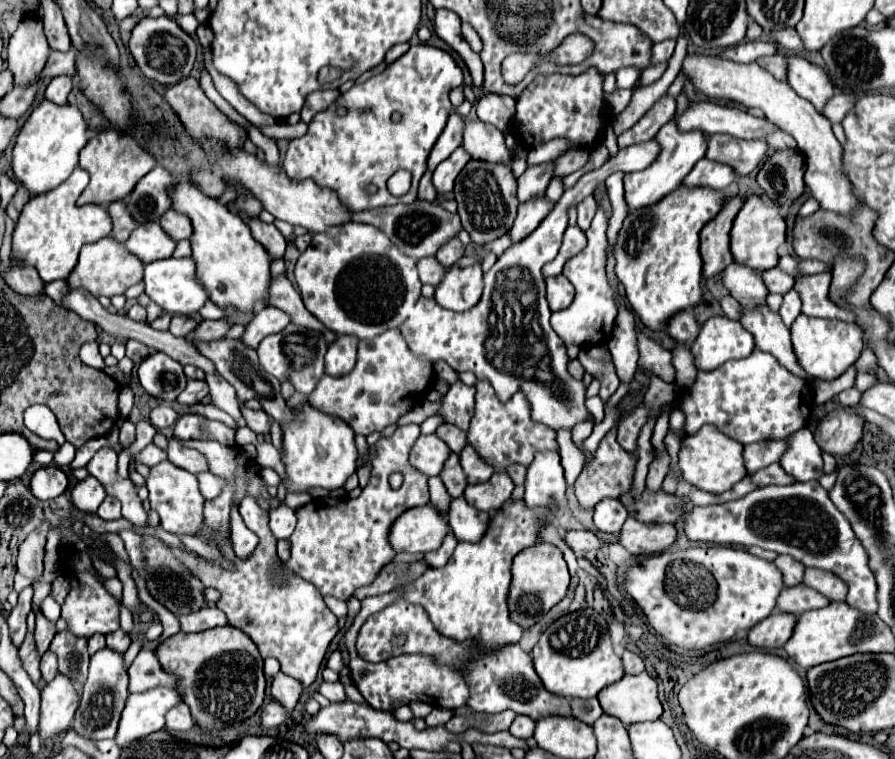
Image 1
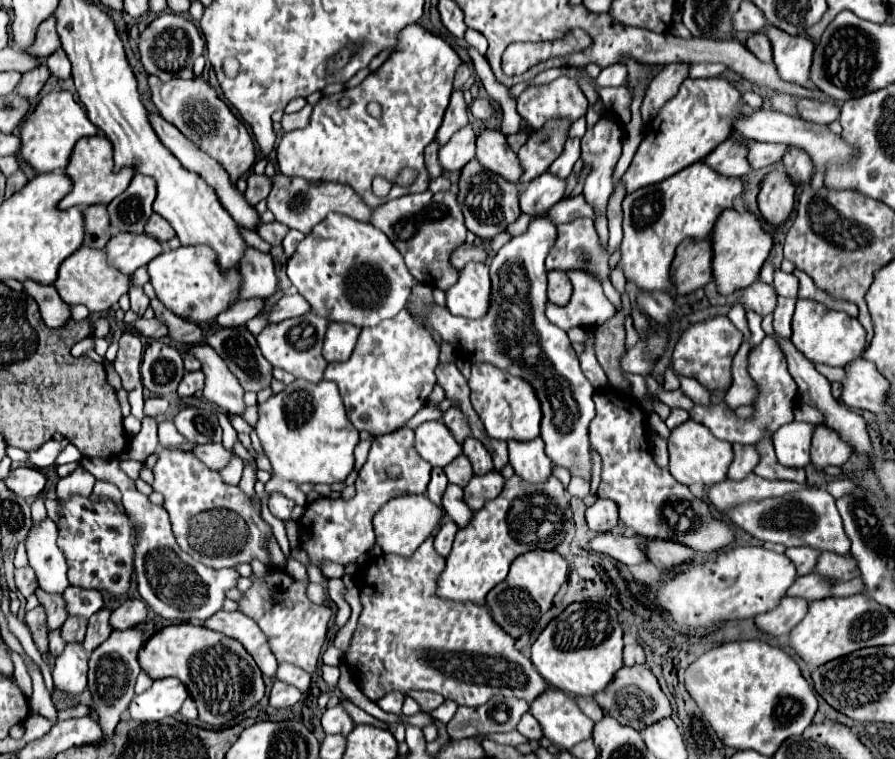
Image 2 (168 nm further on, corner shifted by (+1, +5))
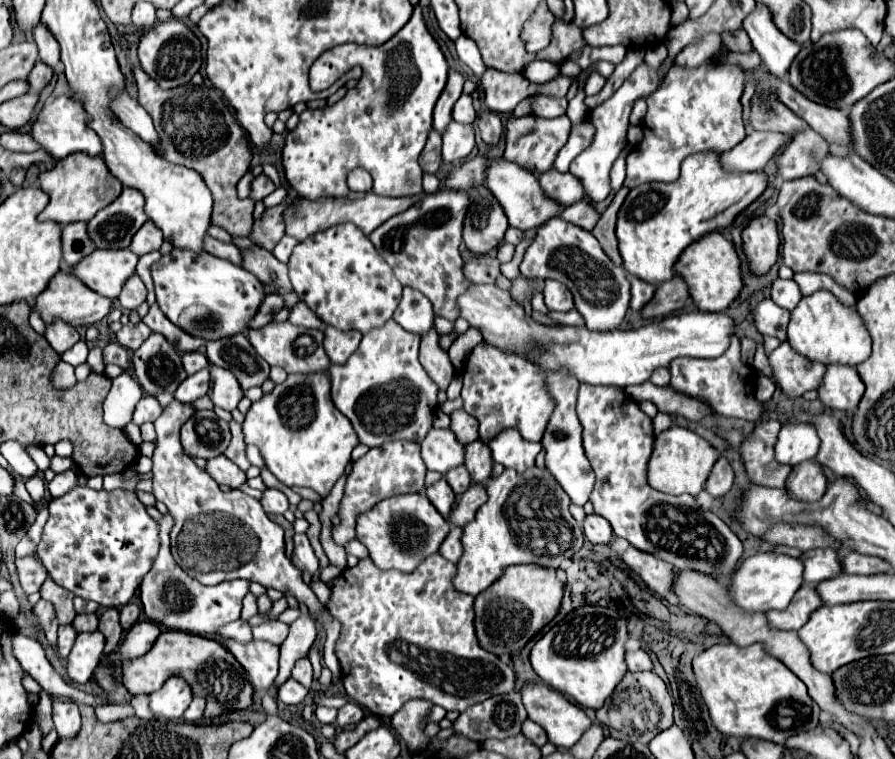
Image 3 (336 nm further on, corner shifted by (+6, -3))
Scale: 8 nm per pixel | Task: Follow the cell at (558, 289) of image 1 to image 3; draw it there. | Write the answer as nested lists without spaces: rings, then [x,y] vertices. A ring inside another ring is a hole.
[[[547,279],[543,287],[543,295],[545,295],[545,305],[549,311],[571,311],[573,309],[571,291],[559,281]]]

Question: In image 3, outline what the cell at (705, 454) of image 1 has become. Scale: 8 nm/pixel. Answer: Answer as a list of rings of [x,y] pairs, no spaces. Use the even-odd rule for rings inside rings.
[[[673,425],[655,439],[653,455],[649,459],[649,485],[669,495],[683,495],[683,493],[699,495],[705,489],[705,483],[717,459],[719,459],[717,449],[711,447],[703,437],[699,437],[689,429]]]

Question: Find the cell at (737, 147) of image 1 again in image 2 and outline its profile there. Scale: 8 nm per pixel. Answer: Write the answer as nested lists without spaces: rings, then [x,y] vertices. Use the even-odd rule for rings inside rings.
[[[746,141],[750,147],[750,165],[752,169],[760,169],[760,167],[770,167],[776,165],[784,153],[786,153],[786,145],[782,143],[758,143],[758,141]]]

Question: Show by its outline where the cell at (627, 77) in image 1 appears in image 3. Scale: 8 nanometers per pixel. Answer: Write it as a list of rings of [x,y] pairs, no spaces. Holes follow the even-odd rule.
[[[591,73],[591,77],[587,79],[587,83],[585,83],[585,95],[597,95],[601,89],[603,89],[603,85],[605,85],[605,77],[601,77],[599,73]]]

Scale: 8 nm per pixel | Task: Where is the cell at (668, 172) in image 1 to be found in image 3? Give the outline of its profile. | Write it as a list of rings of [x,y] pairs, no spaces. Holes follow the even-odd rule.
[[[719,63],[701,69],[671,67],[665,81],[647,97],[647,115],[643,121],[645,137],[627,157],[625,187],[633,189],[651,181],[671,183],[679,177],[685,157],[693,153],[723,153],[733,149],[745,137],[739,97],[743,93],[745,71]]]

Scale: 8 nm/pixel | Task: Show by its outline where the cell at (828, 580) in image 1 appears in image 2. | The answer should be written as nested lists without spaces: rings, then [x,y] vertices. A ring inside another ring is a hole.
[[[822,553],[814,571],[828,579],[842,579],[842,581],[860,577],[854,557],[838,557],[838,553]]]

